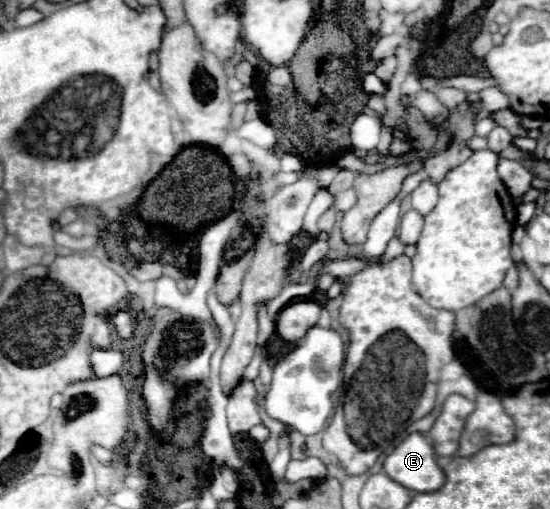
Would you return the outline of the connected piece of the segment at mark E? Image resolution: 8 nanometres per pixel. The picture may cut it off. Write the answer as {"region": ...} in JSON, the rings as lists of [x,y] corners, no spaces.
{"region":[[[410,433],[384,459],[384,473],[416,493],[432,493],[444,485],[444,473],[436,465],[432,443],[422,433]]]}

